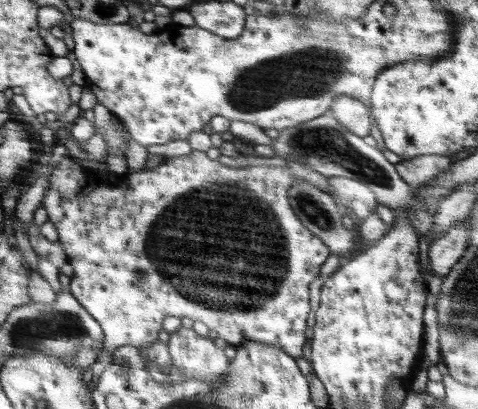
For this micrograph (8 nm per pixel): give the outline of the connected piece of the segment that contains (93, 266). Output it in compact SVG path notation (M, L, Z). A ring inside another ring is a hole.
M198 150L191 151L190 154L179 157L166 158L160 165L140 171L127 174L121 179L121 186L117 188L107 188L107 186L91 186L91 176L88 169L77 163L69 154L63 160L57 162L51 173L46 176L49 178L49 187L43 195L41 207L47 210L49 220L53 222L58 232L58 241L63 250L67 253L68 262L74 268L74 275L71 277L70 284L67 286L74 297L100 322L104 330L104 350L101 351L101 360L97 358L96 362L91 364L93 369L92 380L99 380L101 374L107 367L111 367L114 359L113 353L119 347L135 346L147 347L158 340L158 332L161 332L161 323L167 316L177 316L180 319L190 318L193 321L201 321L206 324L210 330L215 330L221 338L234 346L239 346L248 341L269 344L283 348L285 352L293 356L301 357L303 346L307 342L305 330L307 330L307 316L309 316L309 282L319 274L321 264L329 256L329 247L316 234L307 228L300 220L300 217L293 212L291 198L288 192L295 184L301 184L305 181L303 172L292 165L286 165L282 168L277 167L249 167L242 170L228 169L220 161L206 157L206 152ZM195 264L199 272L187 272L187 266ZM211 264L219 268L231 268L235 266L235 272L203 272Z

